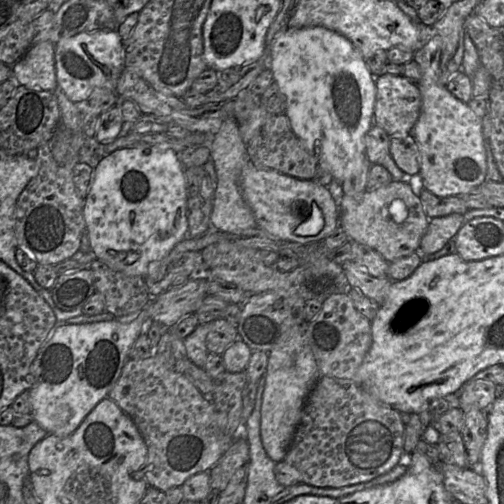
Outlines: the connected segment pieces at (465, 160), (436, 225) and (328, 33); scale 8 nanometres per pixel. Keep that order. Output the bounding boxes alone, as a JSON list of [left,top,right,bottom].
[[412,33,487,197],[418,213,464,255],[268,26,376,182]]

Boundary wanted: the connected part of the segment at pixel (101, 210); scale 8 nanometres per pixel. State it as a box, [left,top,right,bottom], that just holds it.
[83,145,188,278]

